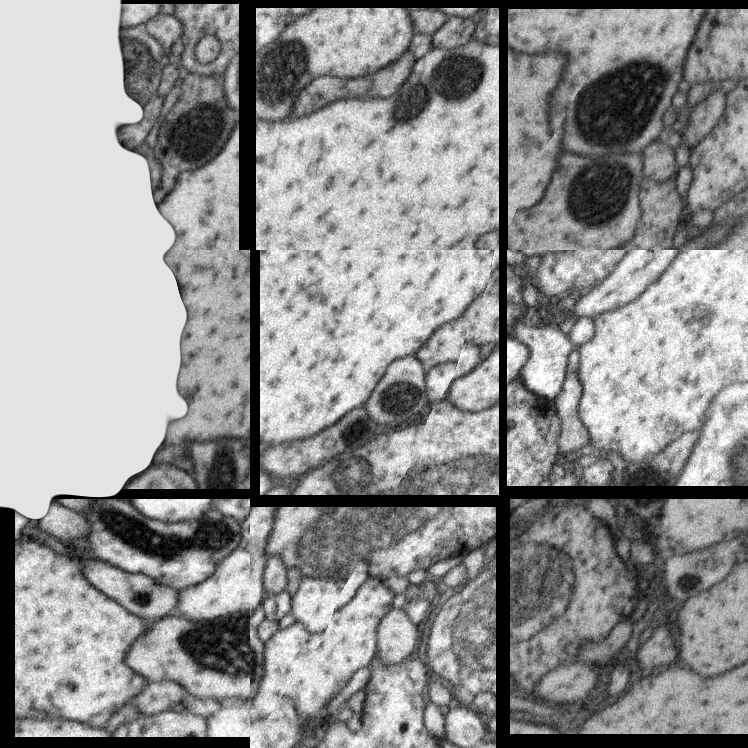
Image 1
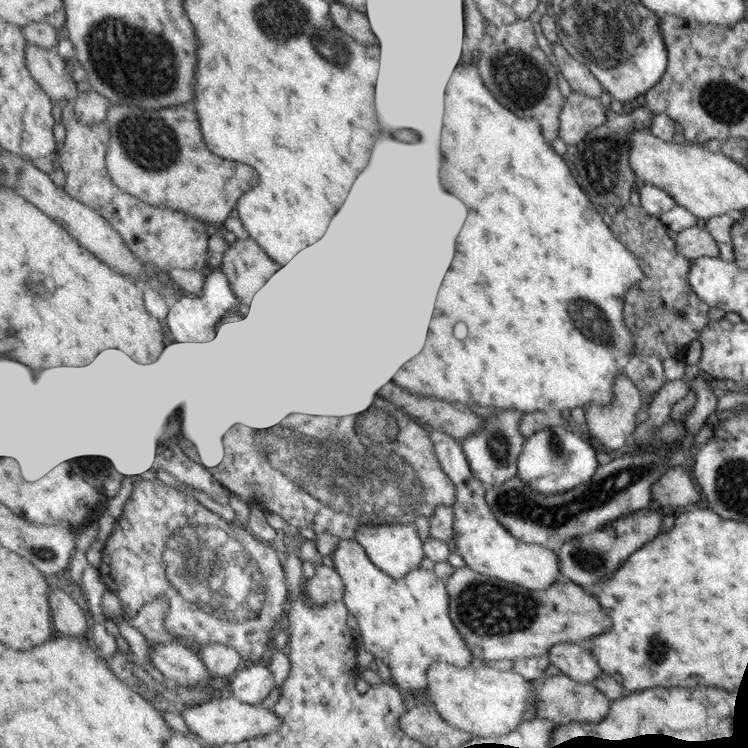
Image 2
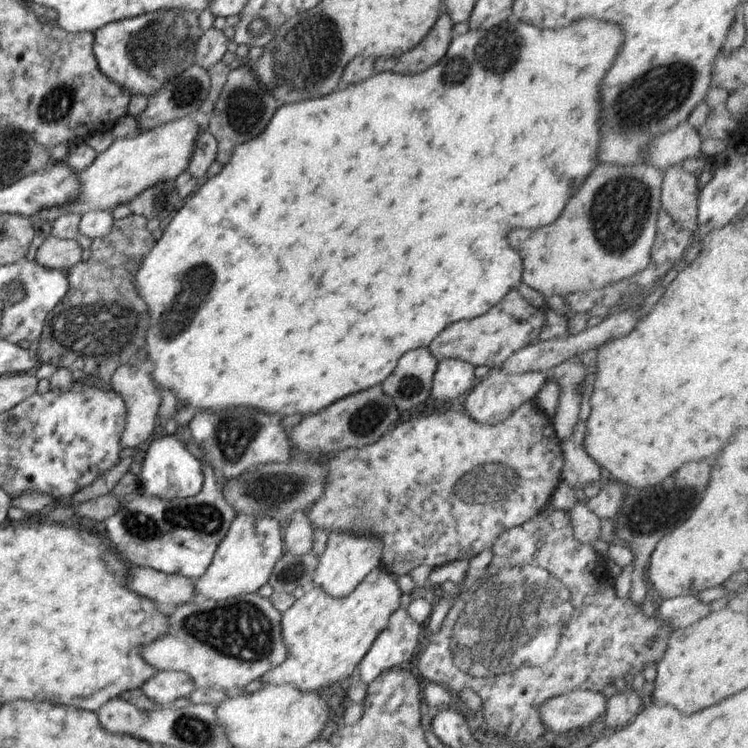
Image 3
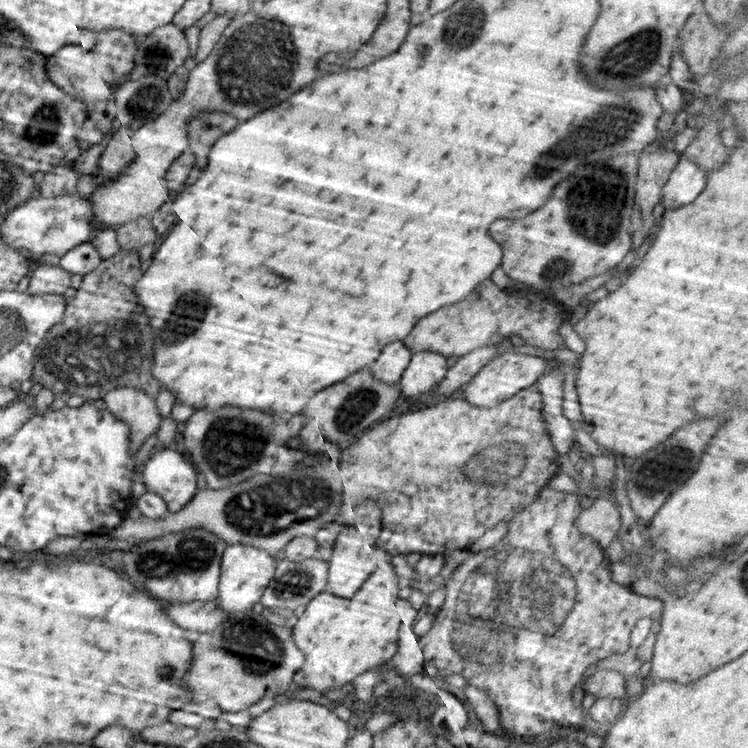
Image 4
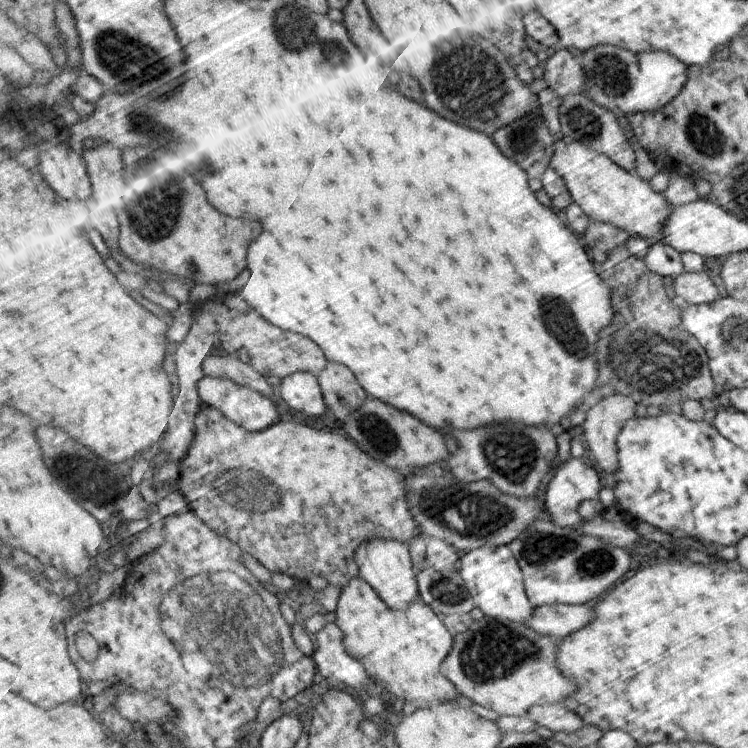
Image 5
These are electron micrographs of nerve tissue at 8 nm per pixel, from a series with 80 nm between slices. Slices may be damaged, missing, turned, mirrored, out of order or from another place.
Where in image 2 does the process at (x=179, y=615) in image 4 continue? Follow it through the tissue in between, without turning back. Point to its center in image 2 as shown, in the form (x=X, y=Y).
(x=586, y=559)

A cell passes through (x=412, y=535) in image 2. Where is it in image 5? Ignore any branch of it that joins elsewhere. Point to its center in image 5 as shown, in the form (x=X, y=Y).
(x=385, y=565)

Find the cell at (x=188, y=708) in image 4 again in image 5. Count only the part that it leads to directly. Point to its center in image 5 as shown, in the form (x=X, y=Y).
(x=556, y=718)

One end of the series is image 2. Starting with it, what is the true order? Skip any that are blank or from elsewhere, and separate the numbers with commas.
2, 1, 3, 5, 4

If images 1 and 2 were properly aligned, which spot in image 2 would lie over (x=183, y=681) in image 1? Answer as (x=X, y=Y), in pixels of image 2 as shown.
(x=540, y=645)

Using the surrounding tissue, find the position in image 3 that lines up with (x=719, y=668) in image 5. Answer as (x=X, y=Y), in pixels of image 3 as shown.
(x=15, y=630)

